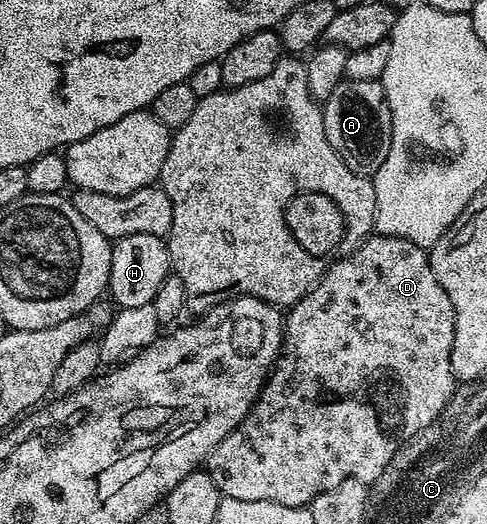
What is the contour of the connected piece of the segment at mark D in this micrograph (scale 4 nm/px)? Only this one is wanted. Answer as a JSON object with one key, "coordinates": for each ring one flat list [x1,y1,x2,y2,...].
{"coordinates":[[374,233,372,236,364,239,356,247,357,250,350,258,341,258,334,266,330,265,322,274,321,279,313,285,298,302,291,307,291,312,286,313,283,318,283,352,277,356,277,361,273,364,273,369,269,372,264,386,261,387,259,400,253,403,252,410,245,418,242,425,238,426,236,431,226,436,218,446,211,451,207,459,208,473,213,475,215,484,221,489,222,495,227,498,268,498,275,500,284,506,304,506,308,507,312,499,316,498,322,490,330,490,335,488,345,478,369,478,369,470,377,470,377,462,385,462,387,456,393,456,398,445,409,441,414,434,420,434,422,429,429,425,430,421,437,417,437,411,444,409,445,403,449,402,453,396,455,389,455,379,453,377,453,369,451,368,451,348,453,347,453,305,451,300,446,298,443,292,443,284,439,284,435,280,435,272,431,272,429,267,429,255,422,247,411,244,410,242,402,242,395,236,390,234]]}

